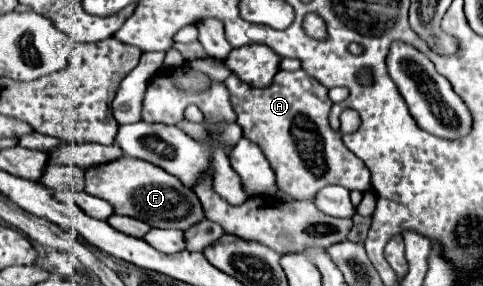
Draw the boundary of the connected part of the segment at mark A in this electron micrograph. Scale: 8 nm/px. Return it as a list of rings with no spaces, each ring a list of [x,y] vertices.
[[[279,70],[267,88],[247,86],[235,74],[231,74],[225,84],[231,92],[231,104],[237,112],[237,124],[243,128],[243,136],[259,144],[283,192],[297,200],[313,200],[315,192],[327,184],[339,184],[359,192],[371,188],[367,166],[345,148],[339,132],[331,130],[327,122],[327,114],[333,106],[327,88],[307,76],[305,70]]]

